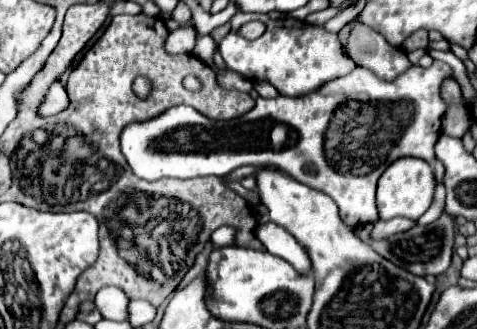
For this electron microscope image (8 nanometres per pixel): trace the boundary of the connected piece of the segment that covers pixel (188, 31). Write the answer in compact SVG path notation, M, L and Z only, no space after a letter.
M180 28L167 36L165 49L171 54L192 52L195 46L196 31L194 28Z

